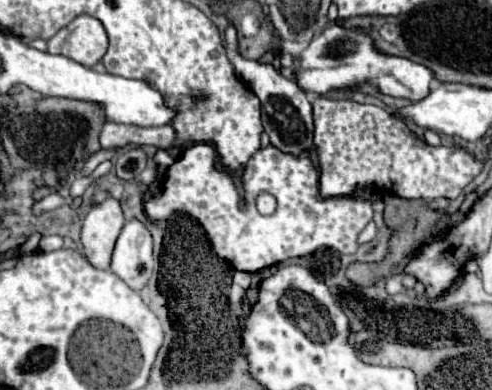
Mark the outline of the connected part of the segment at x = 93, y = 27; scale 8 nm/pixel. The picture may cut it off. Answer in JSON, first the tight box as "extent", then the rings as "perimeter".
{"extent":[47,16,107,68],"perimeter":[[[77,16],[67,26],[67,36],[61,40],[61,30],[47,40],[49,54],[61,54],[87,68],[95,66],[107,52],[107,32],[93,16]]]}

